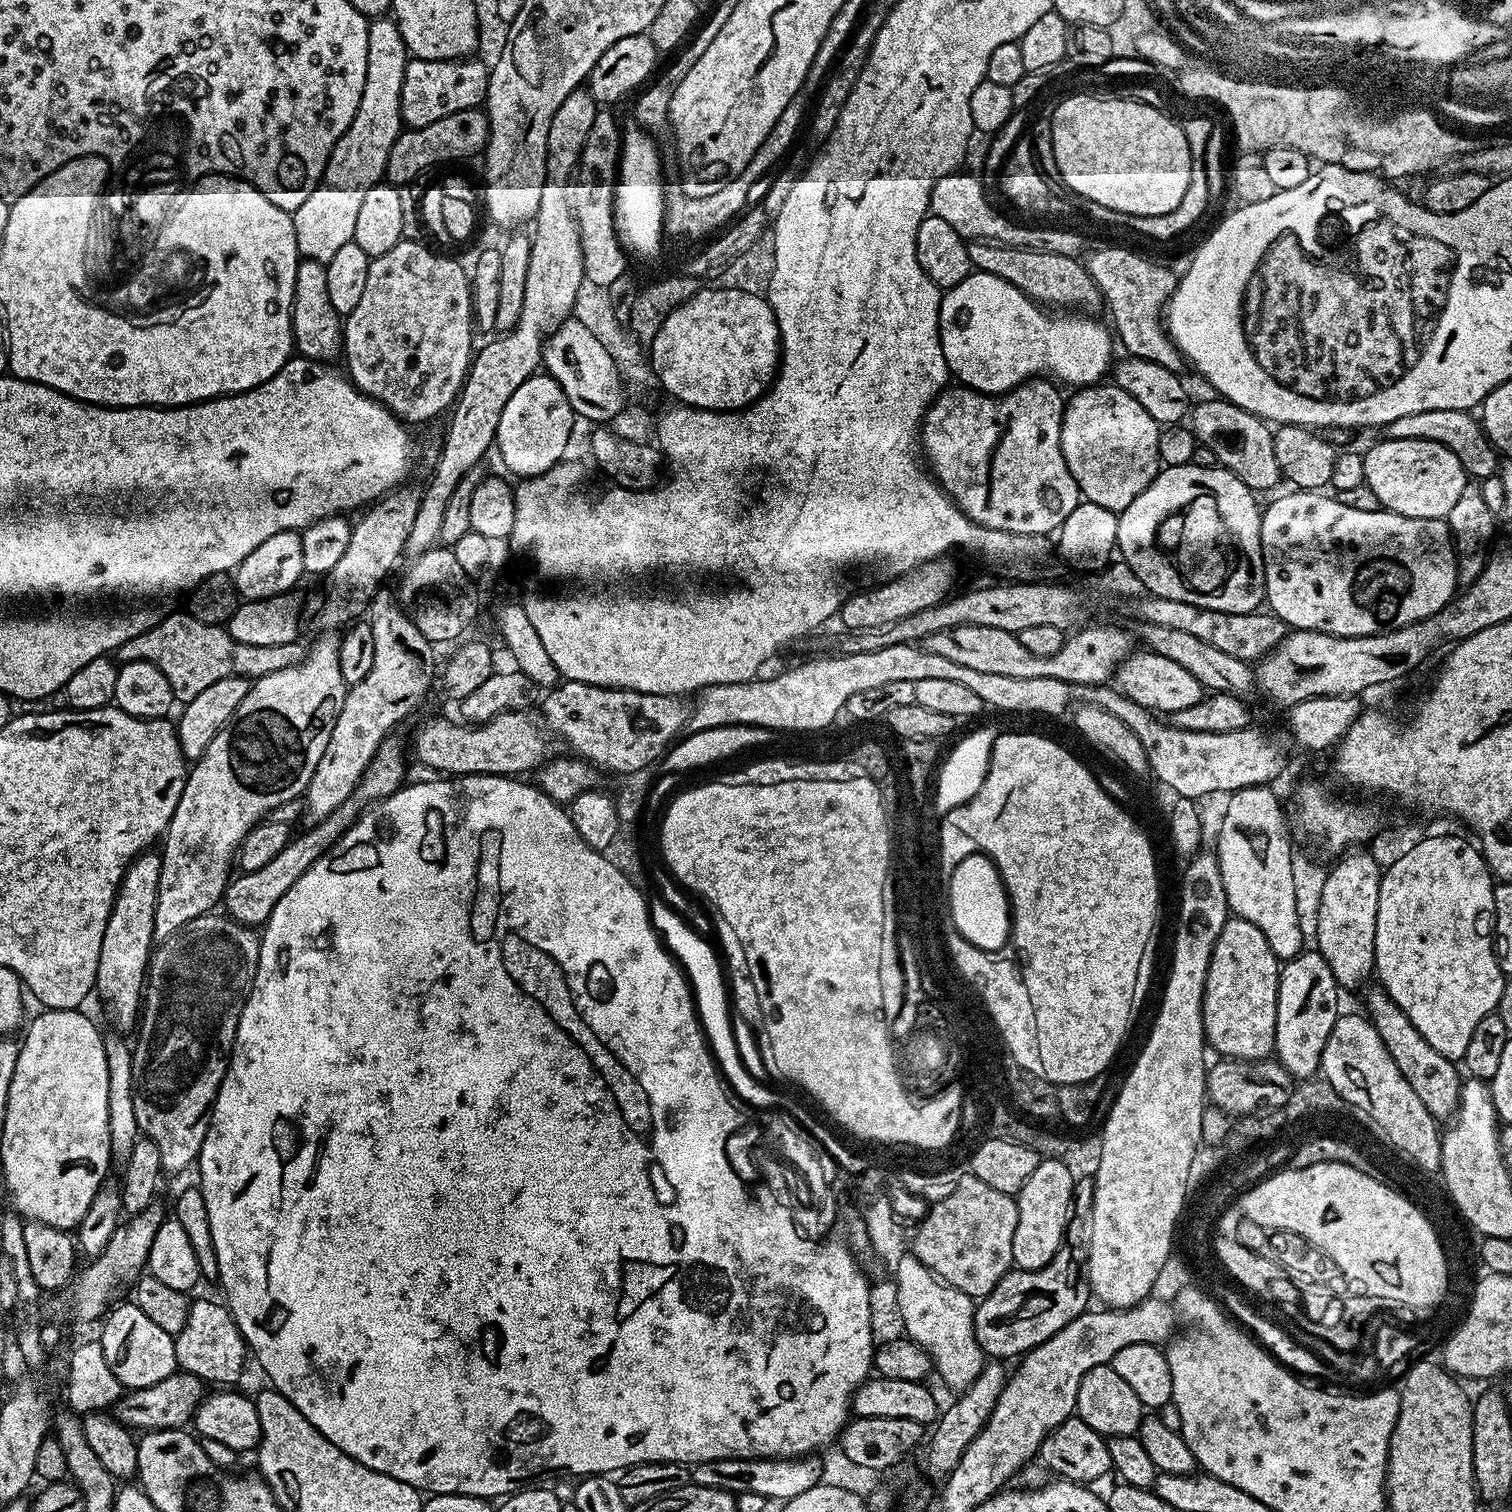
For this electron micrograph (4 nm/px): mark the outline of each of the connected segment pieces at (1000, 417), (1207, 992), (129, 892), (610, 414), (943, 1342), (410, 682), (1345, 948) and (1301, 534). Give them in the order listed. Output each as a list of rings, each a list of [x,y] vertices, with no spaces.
[[[1033,378],[1018,385],[1017,388],[1013,388],[1011,392],[1003,394],[985,394],[983,392],[975,392],[973,388],[955,387],[949,387],[932,401],[931,406],[928,408],[928,413],[924,415],[924,423],[920,425],[918,433],[918,444],[922,449],[922,456],[924,448],[925,457],[923,456],[923,459],[926,461],[926,464],[926,459],[928,459],[929,465],[927,464],[927,467],[930,469],[936,483],[943,488],[944,493],[975,524],[981,524],[990,530],[1009,532],[1010,534],[1022,534],[1023,536],[1048,536],[1055,533],[1060,525],[1066,522],[1066,518],[1070,518],[1072,511],[1082,503],[1078,482],[1074,478],[1074,474],[1070,474],[1070,466],[1066,466],[1066,458],[1062,454],[1062,442],[1060,439],[1062,438],[1062,418],[1064,417],[1066,400],[1065,397],[1060,397],[1059,390],[1061,391],[1061,389],[1048,378]]]
[[[1232,916],[1225,922],[1210,958],[1204,987],[1204,1038],[1211,1051],[1213,1048],[1220,1052],[1216,1054],[1229,1060],[1266,1060],[1273,1055],[1281,967],[1281,961],[1277,960],[1274,950],[1270,950],[1270,942],[1266,942],[1266,934],[1262,934],[1254,922],[1246,922],[1246,918],[1241,916]]]
[[[159,851],[141,852],[124,872],[116,900],[112,903],[106,934],[102,934],[102,954],[98,958],[95,991],[108,1007],[111,1026],[117,1033],[128,1034],[138,1024],[148,966],[154,951],[154,910],[158,906],[160,881]]]
[[[575,318],[565,320],[545,339],[542,368],[556,379],[558,386],[562,386],[562,394],[566,394],[573,412],[581,421],[612,422],[616,415],[625,411],[621,369],[594,332]]]
[[[904,1254],[897,1259],[894,1265],[894,1283],[896,1293],[898,1294],[898,1310],[902,1310],[902,1322],[907,1339],[914,1341],[932,1360],[932,1366],[935,1375],[940,1375],[940,1380],[948,1388],[953,1388],[956,1394],[965,1392],[978,1378],[978,1374],[984,1369],[986,1357],[984,1352],[978,1346],[976,1335],[974,1334],[974,1314],[976,1313],[976,1304],[973,1297],[962,1294],[954,1286],[945,1284],[940,1277],[934,1275],[918,1258],[911,1254]]]
[[[388,586],[381,587],[372,599],[370,623],[374,630],[374,666],[370,666],[370,674],[366,674],[362,682],[351,685],[345,691],[342,710],[338,710],[338,722],[334,722],[330,742],[326,742],[326,750],[322,750],[322,758],[318,758],[318,766],[314,766],[314,774],[302,797],[307,815],[312,815],[313,821],[326,818],[351,798],[380,743],[395,729],[392,728],[395,724],[402,723],[415,710],[416,703],[427,694],[428,687],[438,676],[438,660],[436,664],[436,656],[432,653],[433,641],[427,640],[422,630],[414,626],[411,615],[398,603],[397,593],[393,589],[391,592]]]
[[[1348,850],[1336,865],[1327,869],[1322,900],[1318,907],[1315,951],[1326,958],[1330,974],[1341,989],[1356,988],[1374,976],[1376,966],[1376,923],[1378,890],[1382,869],[1368,850]]]
[[[1288,490],[1285,496],[1272,500],[1263,509],[1260,517],[1260,541],[1262,542],[1262,558],[1264,559],[1264,595],[1267,607],[1272,615],[1277,616],[1292,630],[1310,630],[1325,632],[1331,636],[1376,636],[1379,632],[1389,632],[1407,624],[1430,618],[1438,610],[1452,603],[1458,592],[1456,578],[1456,549],[1452,542],[1452,532],[1448,529],[1447,519],[1423,520],[1422,518],[1406,518],[1393,512],[1371,513],[1354,510],[1338,502],[1335,495],[1329,496],[1320,490]]]

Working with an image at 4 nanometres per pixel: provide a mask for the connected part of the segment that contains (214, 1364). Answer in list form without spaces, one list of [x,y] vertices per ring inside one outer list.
[[[219,1299],[216,1300],[192,1300],[190,1314],[186,1318],[186,1326],[175,1336],[176,1342],[176,1363],[179,1371],[189,1372],[199,1380],[207,1382],[212,1386],[236,1386],[240,1375],[244,1372],[244,1352],[246,1356],[246,1345],[244,1335],[238,1330],[232,1313]]]

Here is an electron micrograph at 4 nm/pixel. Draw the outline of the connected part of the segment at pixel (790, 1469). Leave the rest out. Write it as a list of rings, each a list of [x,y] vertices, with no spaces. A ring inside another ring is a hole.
[[[815,1455],[786,1460],[715,1460],[693,1464],[690,1468],[691,1483],[726,1490],[733,1494],[762,1494],[770,1502],[783,1502],[798,1498],[802,1490],[821,1483],[820,1464]]]

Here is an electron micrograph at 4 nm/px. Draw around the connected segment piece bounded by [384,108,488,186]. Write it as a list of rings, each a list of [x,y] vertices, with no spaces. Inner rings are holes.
[[[471,108],[465,112],[455,112],[430,126],[408,128],[401,131],[400,137],[390,146],[390,156],[386,158],[384,174],[387,183],[407,186],[412,180],[425,175],[427,168],[440,164],[443,160],[460,160],[481,151],[488,143],[488,118],[483,111]]]

